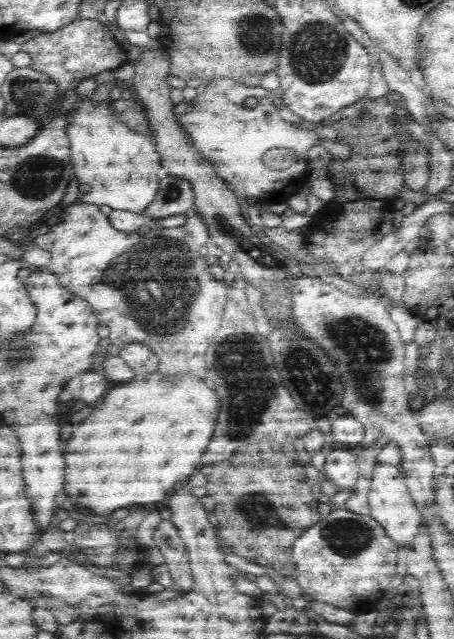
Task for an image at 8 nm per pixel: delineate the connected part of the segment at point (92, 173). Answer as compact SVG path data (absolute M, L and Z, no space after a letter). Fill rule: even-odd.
M75 91L63 94L58 101L57 112L74 111L68 125L68 138L73 172L79 180L76 201L95 207L107 205L112 211L145 215L159 191L157 171L162 167L161 159L151 135L141 135L115 119L111 112L112 102L111 96L100 106L93 104L91 98L79 102Z

